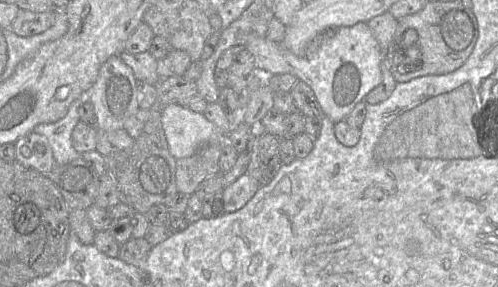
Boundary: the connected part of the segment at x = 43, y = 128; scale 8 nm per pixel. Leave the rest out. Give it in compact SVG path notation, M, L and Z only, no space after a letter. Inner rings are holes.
M85 97L75 99L66 115L53 123L41 123L35 126L36 133L45 136L51 146L55 165L64 165L81 157L72 145L72 132L80 121L79 107L86 100Z

